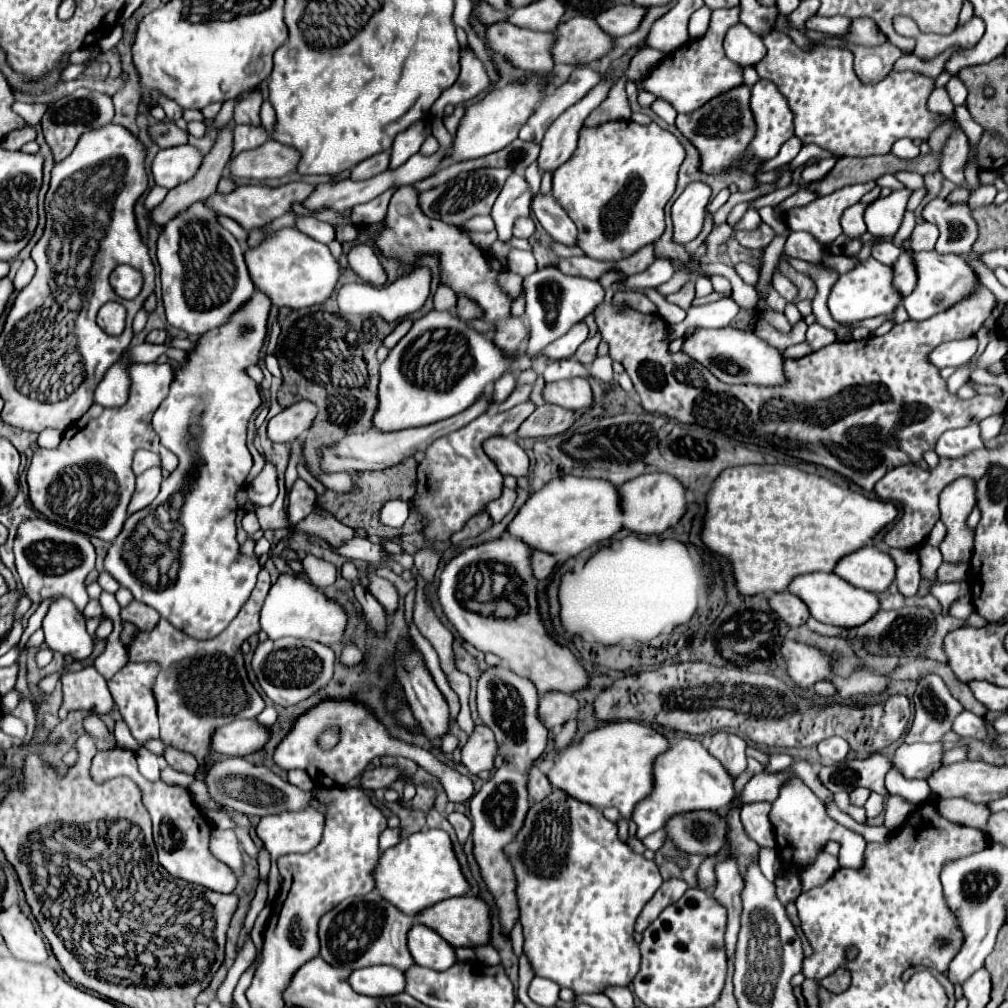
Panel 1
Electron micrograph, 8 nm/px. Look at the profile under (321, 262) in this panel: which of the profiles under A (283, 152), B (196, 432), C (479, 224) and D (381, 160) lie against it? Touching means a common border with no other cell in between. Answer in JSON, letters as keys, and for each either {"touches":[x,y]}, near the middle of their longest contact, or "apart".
{"A":"apart","B":{"touches":[266,295]},"C":"apart","D":"apart"}

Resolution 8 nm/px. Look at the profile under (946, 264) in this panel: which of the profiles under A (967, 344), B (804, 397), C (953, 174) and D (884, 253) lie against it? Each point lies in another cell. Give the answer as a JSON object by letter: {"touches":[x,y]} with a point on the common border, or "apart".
{"A":"apart","B":{"touches":[947,308]},"C":"apart","D":{"touches":[896,246]}}

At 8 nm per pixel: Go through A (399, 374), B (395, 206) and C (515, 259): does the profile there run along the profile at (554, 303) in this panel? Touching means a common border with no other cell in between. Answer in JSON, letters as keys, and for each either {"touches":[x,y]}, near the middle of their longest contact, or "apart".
{"A":{"touches":[528,353]},"B":{"touches":[528,332]},"C":{"touches":[530,273]}}

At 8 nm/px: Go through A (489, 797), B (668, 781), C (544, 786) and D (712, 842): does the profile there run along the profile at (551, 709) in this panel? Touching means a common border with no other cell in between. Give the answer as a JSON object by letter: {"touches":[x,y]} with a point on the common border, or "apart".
{"A":{"touches":[538,717]},"B":"apart","C":"apart","D":"apart"}

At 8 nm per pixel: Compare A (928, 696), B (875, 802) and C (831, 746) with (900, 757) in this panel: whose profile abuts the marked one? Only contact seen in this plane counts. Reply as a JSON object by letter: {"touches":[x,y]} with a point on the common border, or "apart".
{"A":{"touches":[921,742]},"B":"apart","C":"apart"}

